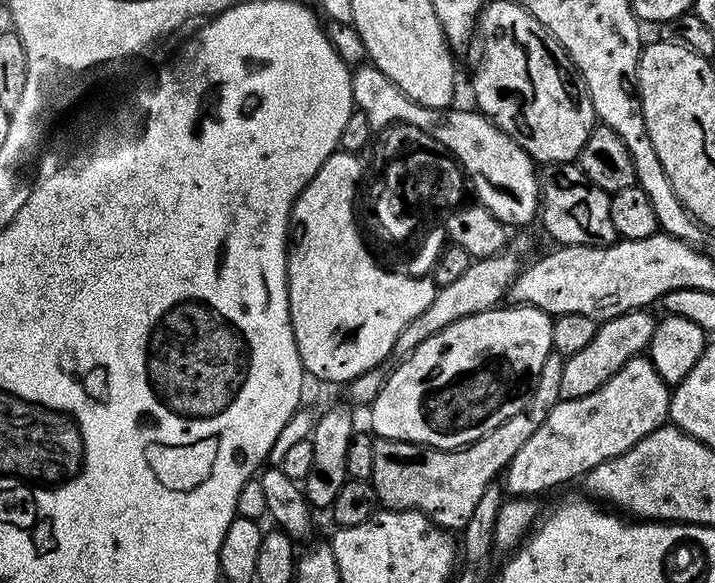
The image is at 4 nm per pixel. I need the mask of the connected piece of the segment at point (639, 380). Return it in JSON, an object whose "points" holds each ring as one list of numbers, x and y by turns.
{"points":[[647,355,632,356,624,365,628,367,628,380,622,380,622,376,626,374,621,366,611,373,613,378,618,378,618,398,624,398,624,400,587,400,587,398,560,400,548,411,548,417,544,419,542,426,534,430,534,435,527,440,526,446,522,446,522,450,518,450,518,454,514,454,514,458,508,463,507,472,503,475,502,481,509,495,516,498,538,496,540,492,560,488,563,484,578,479,579,476,580,479,587,477,588,472,594,470,594,466,630,450,630,446,646,438,646,434,665,427,668,420,669,385,665,384,658,370,654,370,652,361]]}

